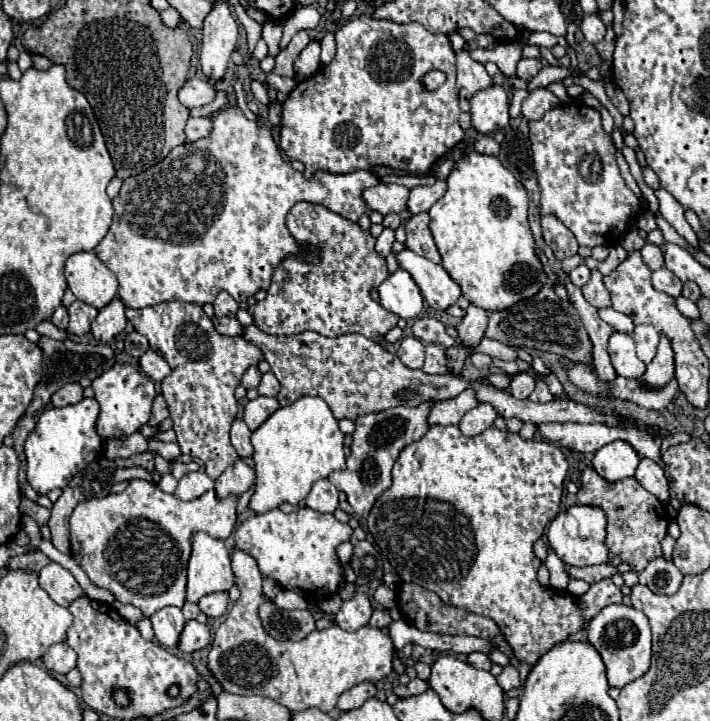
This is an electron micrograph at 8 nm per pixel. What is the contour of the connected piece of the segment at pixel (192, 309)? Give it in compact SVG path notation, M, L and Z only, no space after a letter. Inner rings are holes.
M173 300L139 310L127 308L125 314L135 330L149 340L151 350L159 352L171 366L171 374L161 382L161 394L167 400L181 454L201 458L205 472L213 480L219 478L239 458L229 442L229 424L237 414L233 392L243 372L263 360L261 350L243 336L219 334L199 304Z

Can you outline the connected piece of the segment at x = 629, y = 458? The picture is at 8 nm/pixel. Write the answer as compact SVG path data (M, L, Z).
M625 440L605 444L595 452L593 468L609 482L617 482L635 474L639 466L639 454Z

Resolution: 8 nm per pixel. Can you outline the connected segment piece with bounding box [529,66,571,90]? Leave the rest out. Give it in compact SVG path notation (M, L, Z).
M545 66L537 78L529 82L529 90L537 90L539 86L549 86L551 82L561 82L571 74L569 68L559 66Z

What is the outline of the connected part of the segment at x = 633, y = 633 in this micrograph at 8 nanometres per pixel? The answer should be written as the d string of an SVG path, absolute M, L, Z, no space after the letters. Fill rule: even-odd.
M625 604L605 606L599 614L591 618L587 628L587 638L589 644L601 654L605 662L609 686L623 688L625 684L629 684L629 680L637 680L637 676L643 676L649 670L651 628L647 616L635 610L633 606L625 606Z

